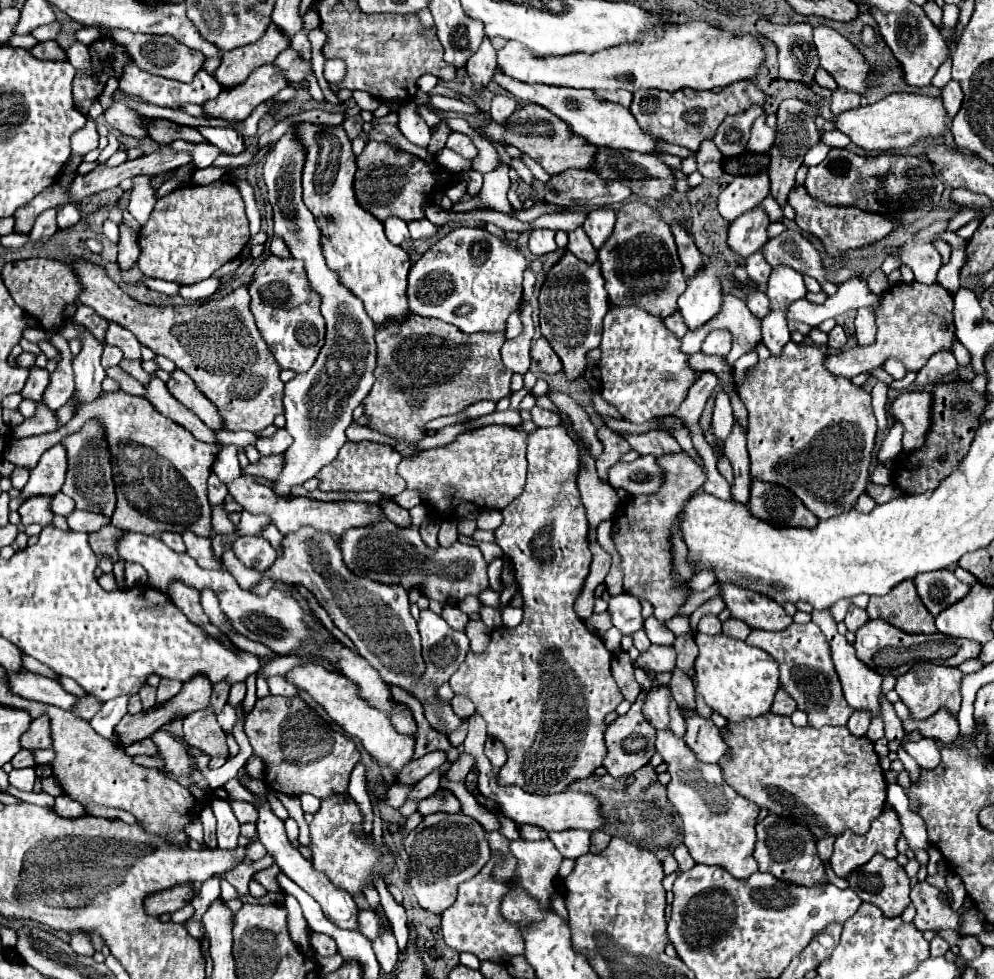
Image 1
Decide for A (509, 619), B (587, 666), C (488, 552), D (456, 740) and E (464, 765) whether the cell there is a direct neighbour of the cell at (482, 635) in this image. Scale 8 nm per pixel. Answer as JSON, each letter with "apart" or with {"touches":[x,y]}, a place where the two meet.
{"A":"apart","B":{"touches":[485,648]},"C":"apart","D":"apart","E":"apart"}

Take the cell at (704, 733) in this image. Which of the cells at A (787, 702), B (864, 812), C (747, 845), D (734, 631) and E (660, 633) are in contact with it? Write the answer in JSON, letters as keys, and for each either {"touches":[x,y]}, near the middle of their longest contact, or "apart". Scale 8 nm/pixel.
{"A":"apart","B":{"touches":[727,745]},"C":{"touches":[697,757]},"D":"apart","E":"apart"}

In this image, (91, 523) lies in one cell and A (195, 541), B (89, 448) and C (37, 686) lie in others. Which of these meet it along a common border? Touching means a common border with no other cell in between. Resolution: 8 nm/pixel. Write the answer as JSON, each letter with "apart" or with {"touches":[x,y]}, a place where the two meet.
{"A":"apart","B":{"touches":[93,512]},"C":"apart"}

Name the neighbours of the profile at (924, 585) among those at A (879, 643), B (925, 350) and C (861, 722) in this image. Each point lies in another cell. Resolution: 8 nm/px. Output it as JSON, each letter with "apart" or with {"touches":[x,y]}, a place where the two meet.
{"A":"apart","B":"apart","C":"apart"}

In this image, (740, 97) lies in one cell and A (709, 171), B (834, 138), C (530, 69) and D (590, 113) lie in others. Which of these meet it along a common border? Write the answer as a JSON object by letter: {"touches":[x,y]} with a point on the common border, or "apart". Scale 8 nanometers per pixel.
{"A":{"touches":[703,141]},"B":"apart","C":{"touches":[672,91]},"D":{"touches":[642,127]}}

